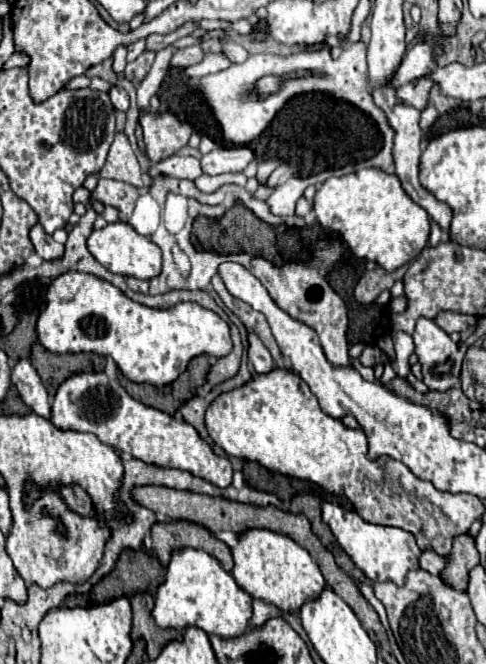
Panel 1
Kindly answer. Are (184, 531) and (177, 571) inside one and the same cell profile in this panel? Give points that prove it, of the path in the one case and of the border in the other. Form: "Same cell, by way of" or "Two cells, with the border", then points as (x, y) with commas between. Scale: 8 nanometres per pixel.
Two cells, with the border (165, 568), (167, 568), (167, 564), (170, 564), (172, 553), (179, 548), (193, 547), (194, 549), (205, 551), (208, 555), (216, 557), (219, 562)

